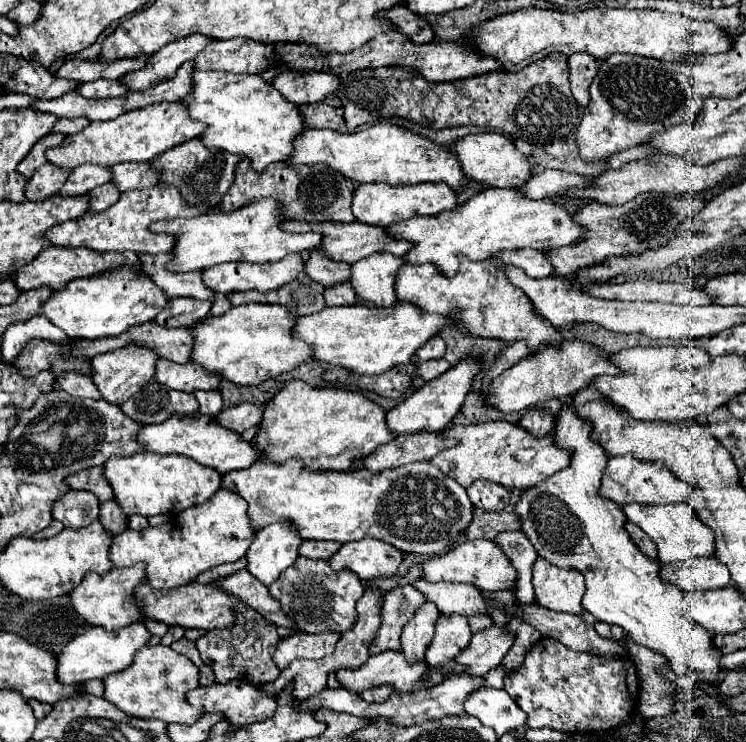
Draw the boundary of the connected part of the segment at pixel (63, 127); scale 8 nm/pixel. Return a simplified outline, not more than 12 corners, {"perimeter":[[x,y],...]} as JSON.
{"perimeter":[[60,118],[52,132],[70,136],[86,128],[86,118]]}

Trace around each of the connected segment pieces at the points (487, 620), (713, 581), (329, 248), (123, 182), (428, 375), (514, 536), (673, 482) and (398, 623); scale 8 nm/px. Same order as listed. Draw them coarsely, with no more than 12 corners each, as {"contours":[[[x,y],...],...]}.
{"contours":[[[470,616],[472,632],[482,632],[486,628],[492,628],[490,616]],[[718,558],[660,564],[660,578],[686,592],[730,584]],[[360,222],[280,224],[286,232],[318,232],[314,246],[336,262],[374,252],[404,258],[412,242],[386,238],[384,228]],[[132,162],[112,166],[118,192],[156,186],[156,174]],[[418,360],[416,374],[434,380],[450,368],[450,362]],[[502,532],[496,546],[518,572],[516,598],[534,602],[536,552],[524,532]],[[610,458],[600,494],[618,506],[686,502],[660,464]],[[412,584],[384,594],[374,656],[400,650],[402,628],[428,598]]]}

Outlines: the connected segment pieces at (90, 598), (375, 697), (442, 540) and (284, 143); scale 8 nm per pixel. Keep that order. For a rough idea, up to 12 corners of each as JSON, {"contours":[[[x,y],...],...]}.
{"contours":[[[140,566],[86,574],[70,592],[90,626],[118,630],[144,618],[132,590]],[[390,686],[364,690],[366,702],[386,702],[394,690]],[[296,460],[224,474],[256,532],[370,536],[430,556],[474,512],[428,460],[368,474]],[[192,74],[200,140],[254,170],[306,128],[258,74]]]}

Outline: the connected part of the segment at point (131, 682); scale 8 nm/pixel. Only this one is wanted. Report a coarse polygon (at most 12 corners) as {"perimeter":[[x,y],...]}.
{"perimeter":[[144,646],[104,680],[134,718],[192,724],[198,670],[170,646]]}

